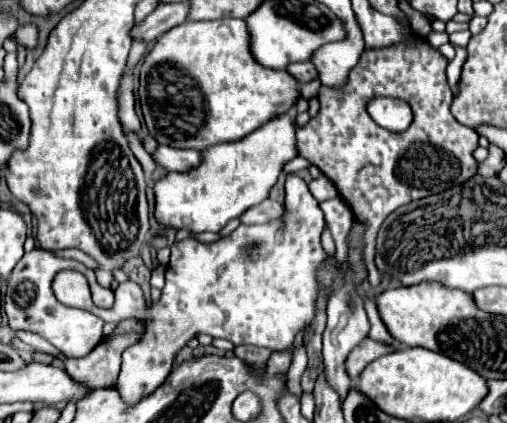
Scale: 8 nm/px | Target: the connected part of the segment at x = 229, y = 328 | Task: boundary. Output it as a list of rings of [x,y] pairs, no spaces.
[[[287,174],[285,192],[287,192],[285,222],[263,224],[263,226],[241,224],[231,236],[221,238],[213,244],[203,244],[203,242],[197,242],[195,238],[173,242],[171,262],[165,272],[163,294],[157,302],[151,302],[149,306],[145,304],[145,296],[139,284],[123,282],[115,290],[115,306],[109,310],[97,308],[89,298],[89,284],[83,274],[75,270],[65,270],[57,274],[53,282],[53,290],[57,300],[63,302],[65,306],[77,306],[77,308],[89,310],[105,323],[133,318],[139,324],[143,324],[145,334],[141,342],[129,346],[123,352],[123,364],[115,384],[121,400],[127,406],[139,404],[139,400],[155,392],[155,388],[159,388],[165,382],[165,378],[169,376],[173,368],[175,356],[179,354],[183,346],[187,346],[187,342],[193,336],[209,334],[213,338],[231,340],[233,344],[253,344],[253,346],[261,346],[269,350],[285,350],[287,346],[293,344],[295,336],[313,322],[317,314],[317,300],[319,300],[319,288],[321,288],[317,274],[321,268],[327,266],[327,258],[329,258],[327,252],[321,248],[321,232],[325,228],[325,220],[323,220],[319,202],[311,196],[303,178],[299,178],[297,174]]]

